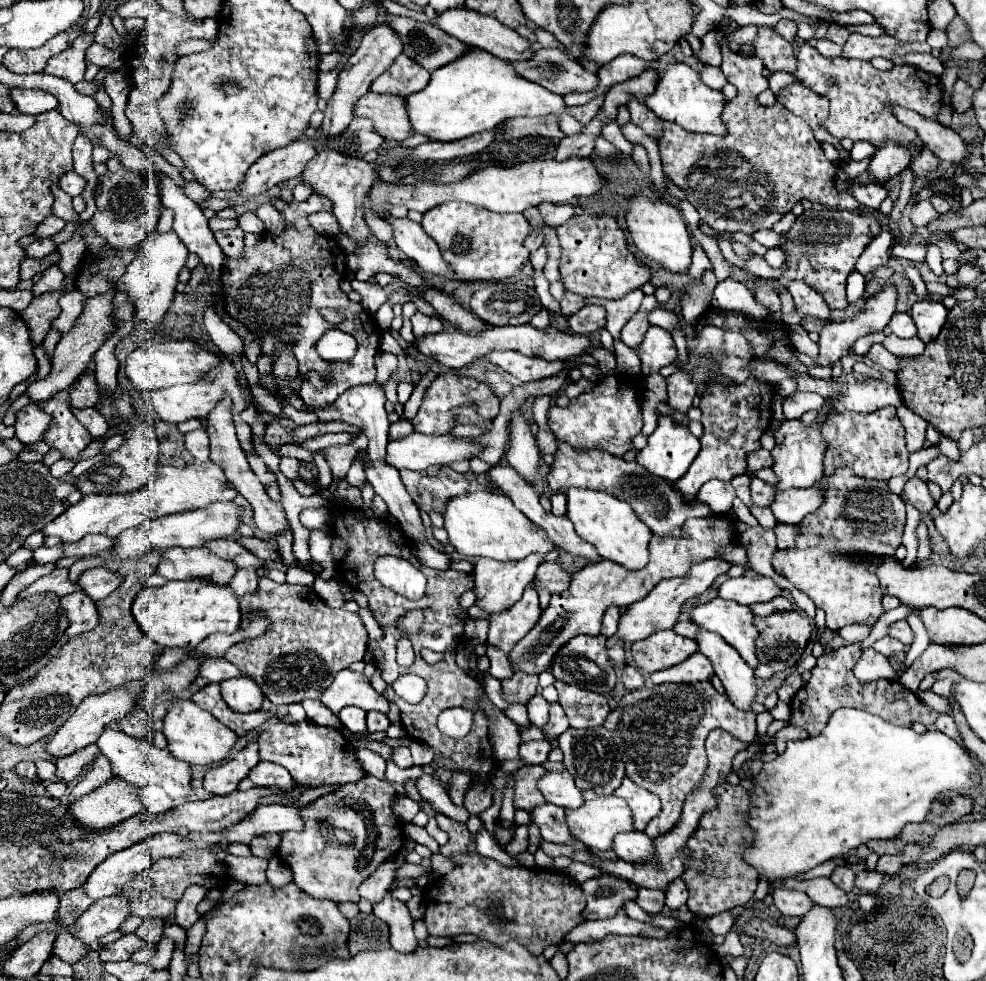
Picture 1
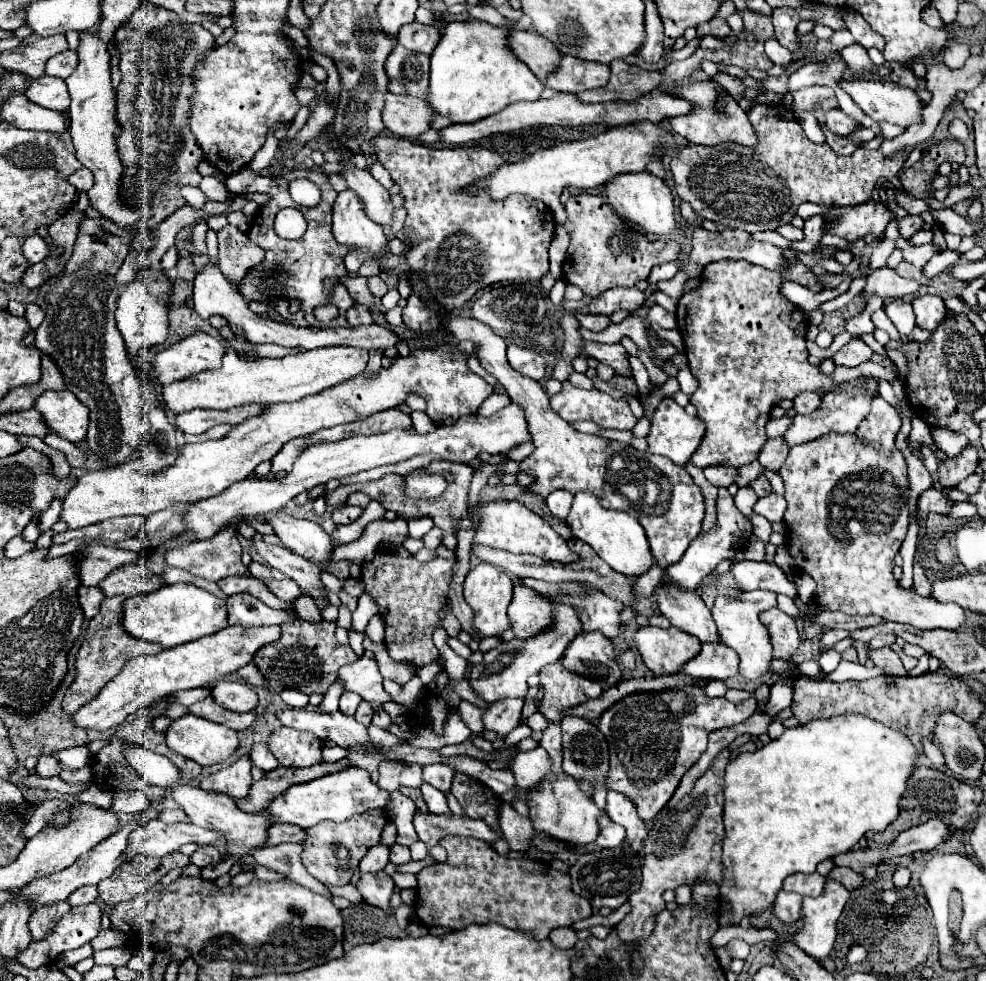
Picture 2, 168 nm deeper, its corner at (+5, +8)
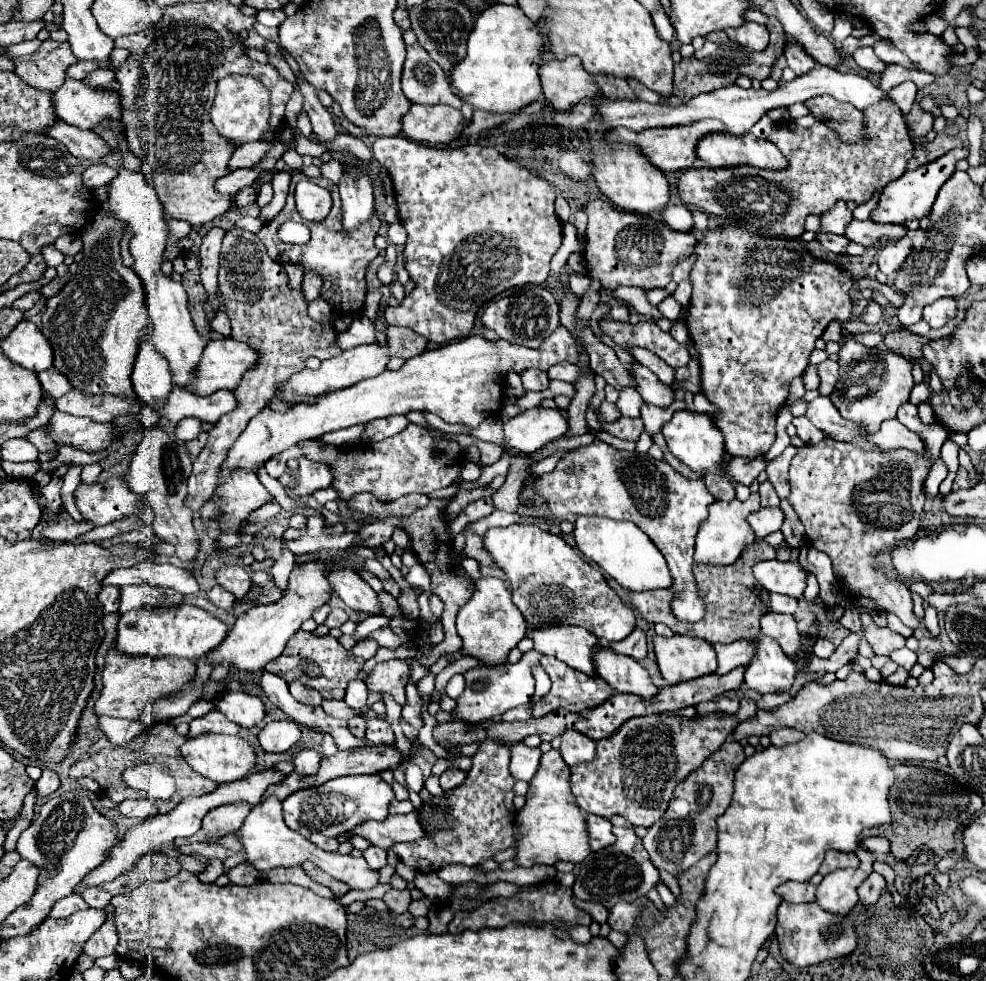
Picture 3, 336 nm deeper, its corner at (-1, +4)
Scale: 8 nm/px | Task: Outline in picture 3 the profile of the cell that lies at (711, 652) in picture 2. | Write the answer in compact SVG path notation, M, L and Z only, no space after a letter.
M738 640L730 644L716 644L716 654L718 654L716 674L722 676L738 666L748 666L754 656L754 648L746 640Z

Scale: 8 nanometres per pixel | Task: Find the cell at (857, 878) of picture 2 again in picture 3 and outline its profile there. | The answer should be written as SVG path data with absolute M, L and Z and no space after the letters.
M872 872L872 874L860 884L860 888L858 888L860 902L862 902L864 906L872 906L872 904L876 904L876 900L880 898L880 892L882 892L884 888L886 888L886 880L884 880L884 876Z

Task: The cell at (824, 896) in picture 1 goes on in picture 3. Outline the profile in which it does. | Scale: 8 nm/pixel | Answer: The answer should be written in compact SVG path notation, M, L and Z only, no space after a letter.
M786 882L780 888L776 888L780 892L780 896L786 902L816 902L816 888L810 882Z

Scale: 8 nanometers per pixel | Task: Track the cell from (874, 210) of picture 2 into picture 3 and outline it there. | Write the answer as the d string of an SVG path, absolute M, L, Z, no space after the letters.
M956 148L948 154L944 154L940 160L926 164L924 168L912 170L912 172L904 172L898 180L892 180L884 190L882 196L878 200L878 206L872 210L870 218L876 222L890 222L890 224L904 224L906 220L920 220L924 216L930 214L932 204L936 200L936 194L940 190L940 186L952 176L954 172L954 164L962 158L968 156L966 148Z

